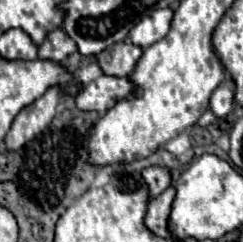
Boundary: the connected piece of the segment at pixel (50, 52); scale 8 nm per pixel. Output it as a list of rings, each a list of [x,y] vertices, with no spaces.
[[[54,30],[46,36],[46,42],[38,48],[38,56],[42,60],[54,60],[60,62],[64,58],[68,58],[72,52],[76,52],[76,42],[64,32],[64,30]]]

